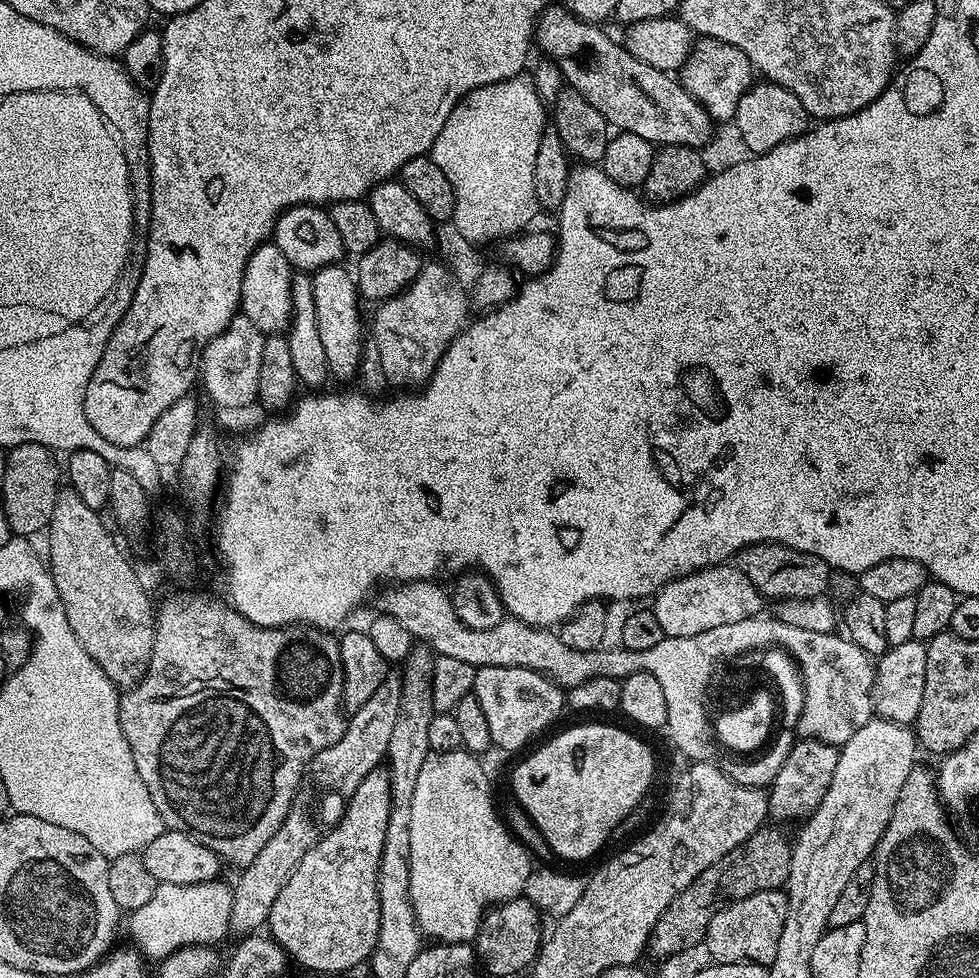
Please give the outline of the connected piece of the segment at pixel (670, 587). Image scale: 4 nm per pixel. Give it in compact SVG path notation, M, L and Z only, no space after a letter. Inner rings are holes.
M728 562L715 564L712 568L703 568L692 572L689 576L670 581L669 584L660 588L650 604L650 610L654 618L658 618L658 626L662 626L664 635L674 638L690 638L690 634L702 634L702 630L714 630L718 626L730 626L730 622L742 622L751 616L761 615L765 611L764 607L766 607L766 601L760 591Z

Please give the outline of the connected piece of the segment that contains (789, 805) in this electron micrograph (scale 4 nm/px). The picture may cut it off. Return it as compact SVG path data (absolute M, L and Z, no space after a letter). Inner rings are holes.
M807 738L797 739L786 762L782 762L782 770L778 770L778 778L774 778L774 782L767 789L769 817L776 822L807 820L814 810L818 810L822 798L826 798L826 790L830 790L839 757L840 748L835 744Z

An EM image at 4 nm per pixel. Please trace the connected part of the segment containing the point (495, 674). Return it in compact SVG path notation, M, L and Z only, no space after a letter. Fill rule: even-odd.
M486 666L476 669L472 692L478 698L490 726L493 745L504 752L527 749L539 732L544 732L566 708L566 692L555 680L529 668Z

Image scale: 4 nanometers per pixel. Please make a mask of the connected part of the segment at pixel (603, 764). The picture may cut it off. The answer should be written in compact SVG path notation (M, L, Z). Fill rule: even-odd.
M576 724L546 741L541 748L533 747L527 753L529 756L513 770L512 792L554 855L564 860L590 859L647 794L656 772L656 760L635 736L637 733L632 732L612 724Z

